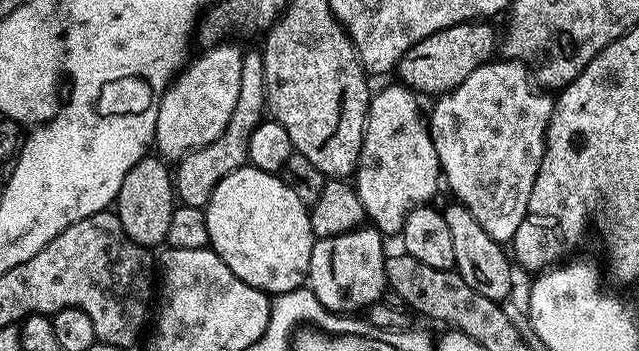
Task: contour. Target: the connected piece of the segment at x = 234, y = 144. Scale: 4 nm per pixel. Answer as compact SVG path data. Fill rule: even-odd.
M247 50L242 56L242 88L240 97L236 101L236 109L224 129L224 133L212 141L209 147L201 151L191 151L184 161L177 164L173 172L174 194L177 202L184 207L205 208L211 193L216 185L222 180L227 171L234 171L237 167L247 162L246 146L252 137L252 133L264 118L266 105L266 74L262 64L261 50ZM263 111L263 112L262 112Z

